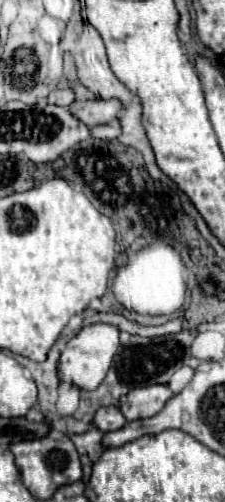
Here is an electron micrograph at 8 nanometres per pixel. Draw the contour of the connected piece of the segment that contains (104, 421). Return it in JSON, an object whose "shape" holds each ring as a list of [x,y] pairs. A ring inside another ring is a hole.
{"shape":[[[101,407],[93,417],[93,425],[103,433],[107,433],[107,431],[121,429],[125,425],[125,417],[117,407]]]}

